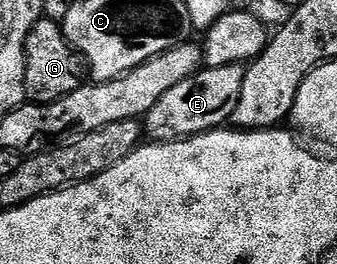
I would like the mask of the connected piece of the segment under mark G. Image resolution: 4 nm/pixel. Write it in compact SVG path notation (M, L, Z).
M42 18L30 30L24 47L24 94L31 103L49 104L74 94L86 83L86 61L55 20Z

